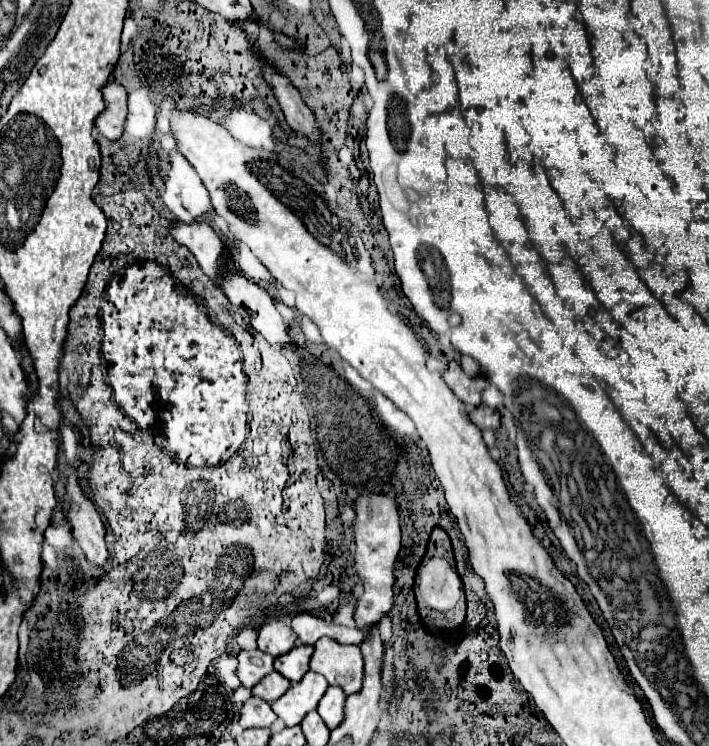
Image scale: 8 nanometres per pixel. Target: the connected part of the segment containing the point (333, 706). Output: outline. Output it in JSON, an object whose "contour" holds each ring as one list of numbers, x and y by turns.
{"contour":[[329,686,325,696,321,698,317,712,323,718,323,722,327,724,329,730,337,728,343,720,343,708,345,708,345,692,339,686]]}

